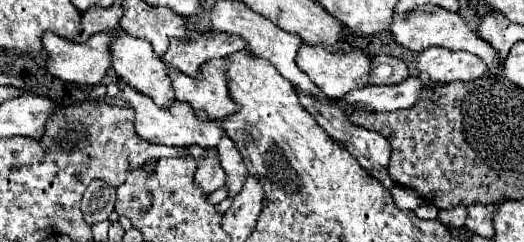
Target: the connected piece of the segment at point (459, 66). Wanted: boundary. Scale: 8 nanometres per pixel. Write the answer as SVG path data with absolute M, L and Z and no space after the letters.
M427 48L417 56L419 72L427 74L431 82L449 84L455 80L475 80L487 70L477 56L469 52L455 52L443 48Z

